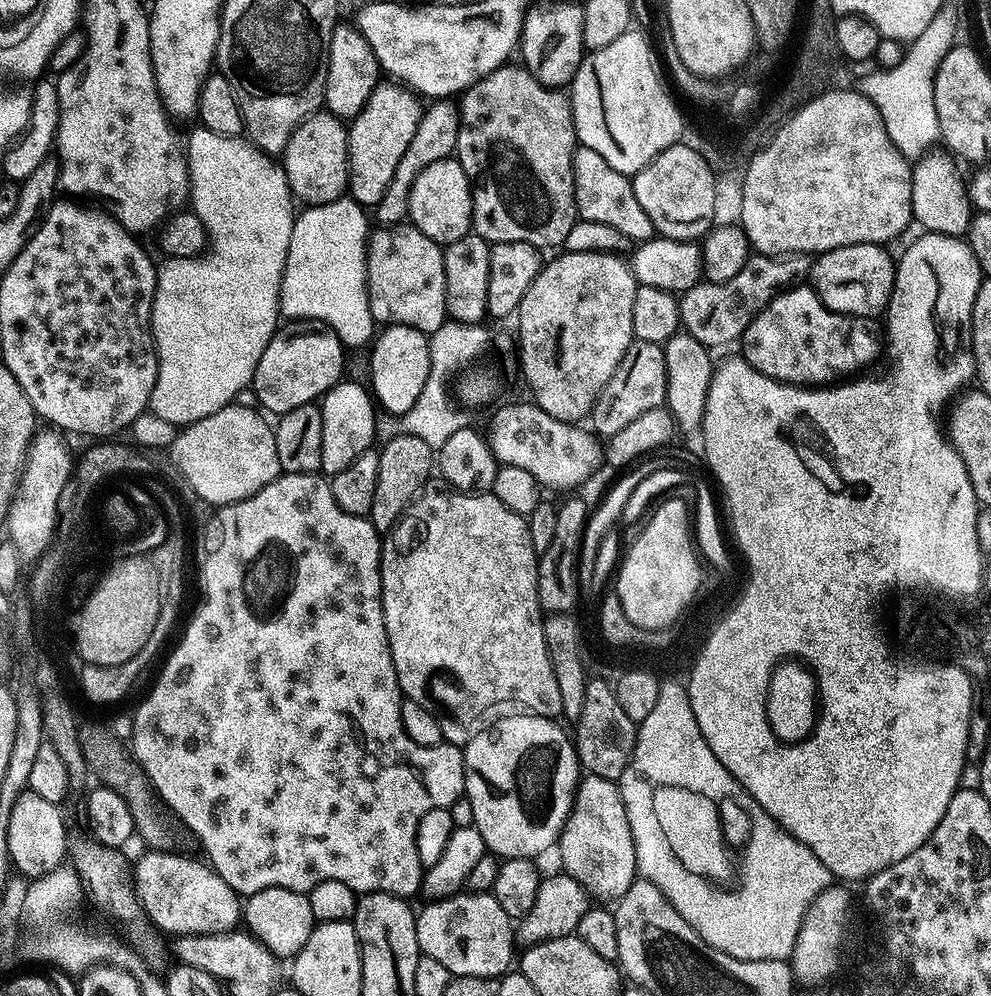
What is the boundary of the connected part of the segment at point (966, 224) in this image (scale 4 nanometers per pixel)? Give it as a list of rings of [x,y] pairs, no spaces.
[[[936,154],[915,165],[912,171],[912,214],[924,232],[960,238],[972,225],[972,198],[968,195],[968,184],[960,181],[957,161],[951,155],[943,155]]]

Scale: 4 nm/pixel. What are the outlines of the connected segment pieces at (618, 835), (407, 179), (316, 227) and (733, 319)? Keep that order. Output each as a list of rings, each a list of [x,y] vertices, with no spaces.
[[[585,775],[576,785],[568,821],[558,841],[562,850],[564,872],[575,877],[593,897],[615,902],[638,878],[634,838],[626,818],[626,806],[617,781]]]
[[[440,98],[423,109],[418,122],[418,130],[414,130],[414,138],[410,138],[410,146],[406,146],[406,154],[398,161],[398,170],[394,170],[394,178],[390,178],[390,186],[386,186],[386,194],[374,205],[375,223],[381,228],[393,228],[395,224],[403,224],[408,220],[408,195],[422,170],[430,166],[430,162],[447,160],[456,151],[456,138],[460,116],[458,108],[451,99]]]
[[[351,198],[331,200],[325,204],[314,204],[294,219],[294,230],[290,234],[290,250],[280,283],[280,311],[292,320],[321,320],[338,334],[345,349],[360,348],[373,339],[374,321],[368,301],[368,238],[370,227],[364,217],[365,209]]]
[[[791,252],[788,256],[749,255],[746,266],[730,282],[709,284],[701,282],[679,297],[680,322],[683,331],[702,342],[709,350],[716,350],[719,344],[732,344],[743,337],[752,319],[766,307],[773,298],[801,282],[812,274],[813,257],[807,252]]]

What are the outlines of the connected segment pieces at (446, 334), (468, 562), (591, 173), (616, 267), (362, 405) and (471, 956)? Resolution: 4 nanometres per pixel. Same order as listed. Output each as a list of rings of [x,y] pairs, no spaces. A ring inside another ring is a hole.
[[[449,318],[442,326],[438,326],[438,330],[434,330],[430,334],[428,341],[429,377],[426,378],[426,384],[422,388],[421,394],[418,395],[418,400],[414,402],[413,408],[401,415],[398,422],[404,427],[401,429],[405,433],[422,438],[434,450],[439,450],[446,442],[446,438],[450,438],[450,434],[454,434],[462,427],[462,420],[456,413],[458,404],[453,393],[452,396],[448,393],[448,383],[451,382],[452,375],[459,368],[466,367],[475,356],[480,356],[483,352],[485,355],[490,344],[490,332],[488,328],[484,329],[484,326],[480,322],[461,322]]]
[[[425,491],[397,520],[391,532],[383,537],[380,549],[380,597],[384,603],[384,625],[401,693],[407,699],[418,702],[418,706],[430,710],[434,718],[438,718],[438,726],[442,726],[442,734],[447,743],[463,746],[468,744],[477,732],[492,723],[493,713],[488,713],[492,704],[513,704],[516,707],[513,709],[524,714],[556,718],[562,713],[562,693],[558,691],[558,678],[554,678],[554,670],[550,666],[546,650],[544,620],[538,598],[538,554],[534,546],[530,546],[527,519],[502,506],[502,502],[498,502],[498,498],[491,492],[447,491]]]
[[[583,146],[577,147],[572,159],[574,170],[574,198],[579,219],[590,222],[602,222],[602,226],[610,226],[621,232],[628,242],[651,240],[654,229],[646,210],[638,206],[638,198],[634,198],[634,190],[629,177],[622,175],[602,154]]]
[[[564,252],[557,260],[552,260],[543,265],[540,273],[534,278],[530,290],[522,298],[518,309],[518,368],[528,379],[530,387],[536,391],[534,403],[546,414],[550,414],[555,420],[565,422],[580,422],[589,415],[592,405],[600,397],[601,390],[610,382],[614,370],[618,370],[618,362],[622,362],[622,354],[634,343],[632,335],[632,323],[634,322],[634,294],[637,290],[636,275],[632,272],[629,261],[620,257],[616,252]]]
[[[341,379],[328,392],[325,392],[319,401],[318,407],[322,414],[322,462],[321,469],[329,477],[334,477],[358,454],[369,451],[373,447],[372,439],[376,436],[377,405],[374,396],[367,387],[365,389],[356,380]]]
[[[461,890],[455,896],[446,896],[442,900],[425,903],[424,909],[416,912],[416,937],[423,955],[442,962],[453,976],[490,976],[499,978],[509,971],[514,964],[512,944],[514,945],[514,920],[498,906],[491,891],[474,892]]]

